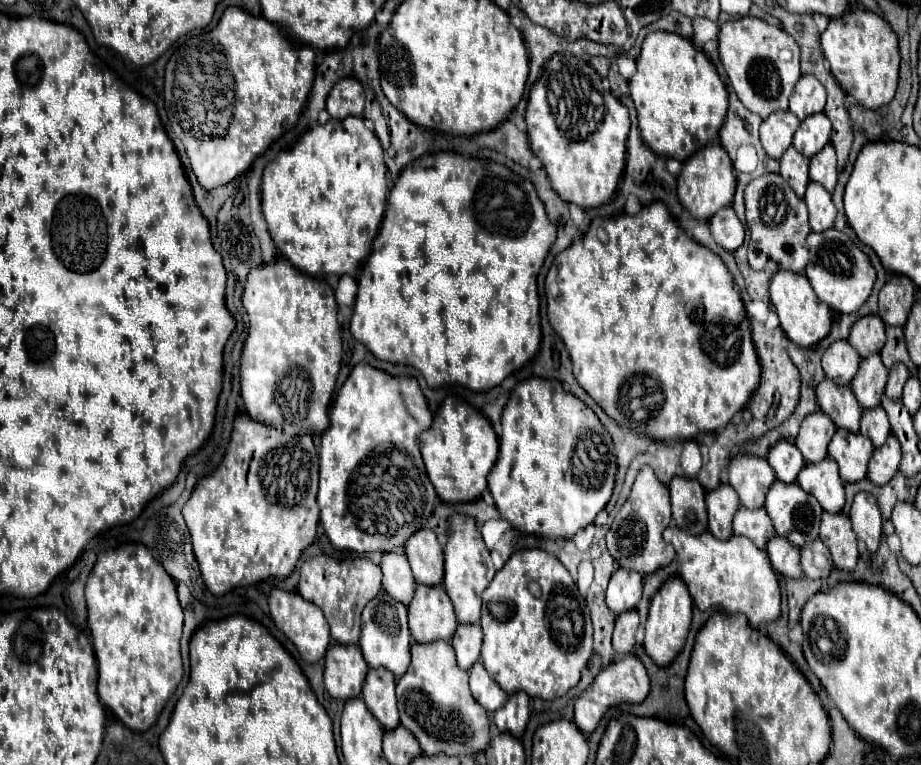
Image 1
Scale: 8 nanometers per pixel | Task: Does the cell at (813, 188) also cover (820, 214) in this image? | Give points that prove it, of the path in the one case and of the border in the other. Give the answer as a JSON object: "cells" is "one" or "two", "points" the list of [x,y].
{"cells":"one","points":[[816,214]]}

